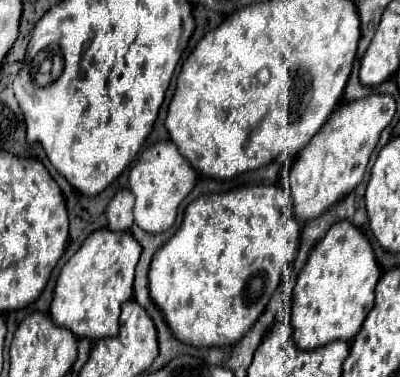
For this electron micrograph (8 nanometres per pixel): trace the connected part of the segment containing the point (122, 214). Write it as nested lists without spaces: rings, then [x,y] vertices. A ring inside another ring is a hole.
[[[129,188],[119,190],[113,200],[107,206],[107,220],[109,220],[109,230],[129,230],[133,224],[133,206],[135,198]]]

